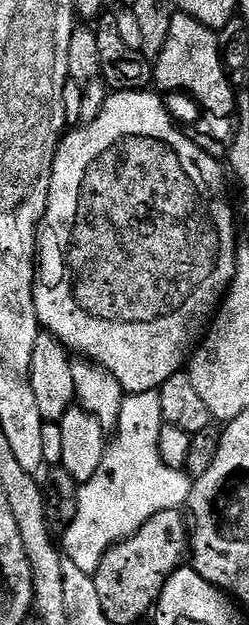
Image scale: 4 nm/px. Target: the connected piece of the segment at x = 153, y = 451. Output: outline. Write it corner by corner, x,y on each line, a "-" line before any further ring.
157,390
129,394
123,400
123,408
119,408
117,429
105,447
103,464
99,464
99,472
95,472
89,482
80,483
77,491
77,515
63,530
64,557
74,562
83,572
91,575
95,573
106,552
117,542
139,532
139,528
143,528
143,524
147,524
151,516
164,510
181,510
188,503
191,489
188,473
185,470
167,468
160,456
161,427
164,425
165,417
163,408
159,405

